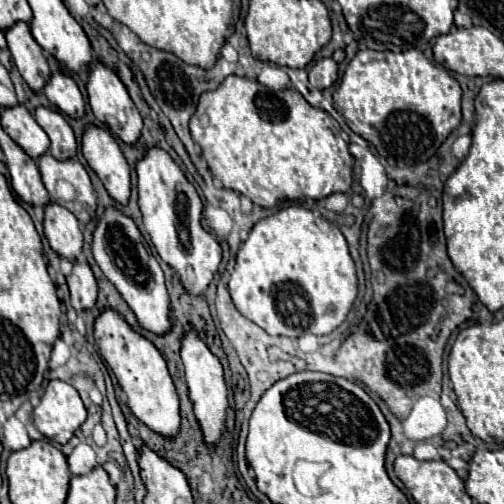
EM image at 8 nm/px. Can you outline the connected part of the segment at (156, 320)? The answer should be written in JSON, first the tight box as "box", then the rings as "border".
{"box":[93,207,171,335],"border":[[[111,207],[101,215],[101,221],[93,233],[93,257],[105,277],[117,287],[125,303],[131,307],[143,329],[155,335],[165,335],[171,331],[171,303],[165,289],[163,271],[153,253],[147,251],[145,239],[137,225],[123,211]]]}

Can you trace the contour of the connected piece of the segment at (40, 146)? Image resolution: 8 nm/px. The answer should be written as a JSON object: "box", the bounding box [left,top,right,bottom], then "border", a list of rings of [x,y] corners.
{"box":[1,105,49,161],"border":[[[23,105],[7,107],[1,117],[1,127],[33,161],[49,151],[47,133],[37,125],[33,115]]]}

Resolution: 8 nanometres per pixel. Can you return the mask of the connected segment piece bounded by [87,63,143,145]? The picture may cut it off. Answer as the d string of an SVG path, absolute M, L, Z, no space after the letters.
M93 63L91 71L89 71L87 93L89 93L89 103L91 103L91 109L93 109L95 117L97 117L115 137L119 137L123 143L135 145L137 139L141 137L143 119L141 119L137 107L133 105L127 89L125 89L125 85L123 85L121 79L117 77L117 73L111 71L109 67L105 67L103 63Z

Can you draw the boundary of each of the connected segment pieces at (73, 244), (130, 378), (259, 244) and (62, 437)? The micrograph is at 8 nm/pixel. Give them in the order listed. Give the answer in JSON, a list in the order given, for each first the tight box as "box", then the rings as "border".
[{"box":[43,203,83,263],"border":[[[51,203],[45,209],[43,225],[45,225],[45,237],[51,249],[59,257],[75,263],[83,251],[83,235],[81,235],[77,217],[69,209],[63,209],[61,205]]]},{"box":[95,309,181,439],"border":[[[105,309],[97,317],[95,341],[101,357],[113,369],[123,393],[127,395],[127,407],[131,409],[131,413],[157,435],[175,439],[181,431],[179,397],[171,381],[171,375],[167,371],[167,363],[155,349],[155,345],[137,331],[133,331],[113,309]]]},{"box":[229,207,357,335],"border":[[[285,207],[275,215],[257,221],[249,231],[249,237],[241,243],[235,269],[229,277],[229,293],[237,311],[249,321],[257,323],[269,335],[327,335],[345,321],[357,297],[355,263],[349,255],[343,233],[333,223],[305,207]]]},{"box":[33,379,87,445],"border":[[[59,379],[49,381],[41,403],[33,409],[35,427],[59,445],[65,445],[73,437],[85,417],[87,411],[77,389]]]}]

